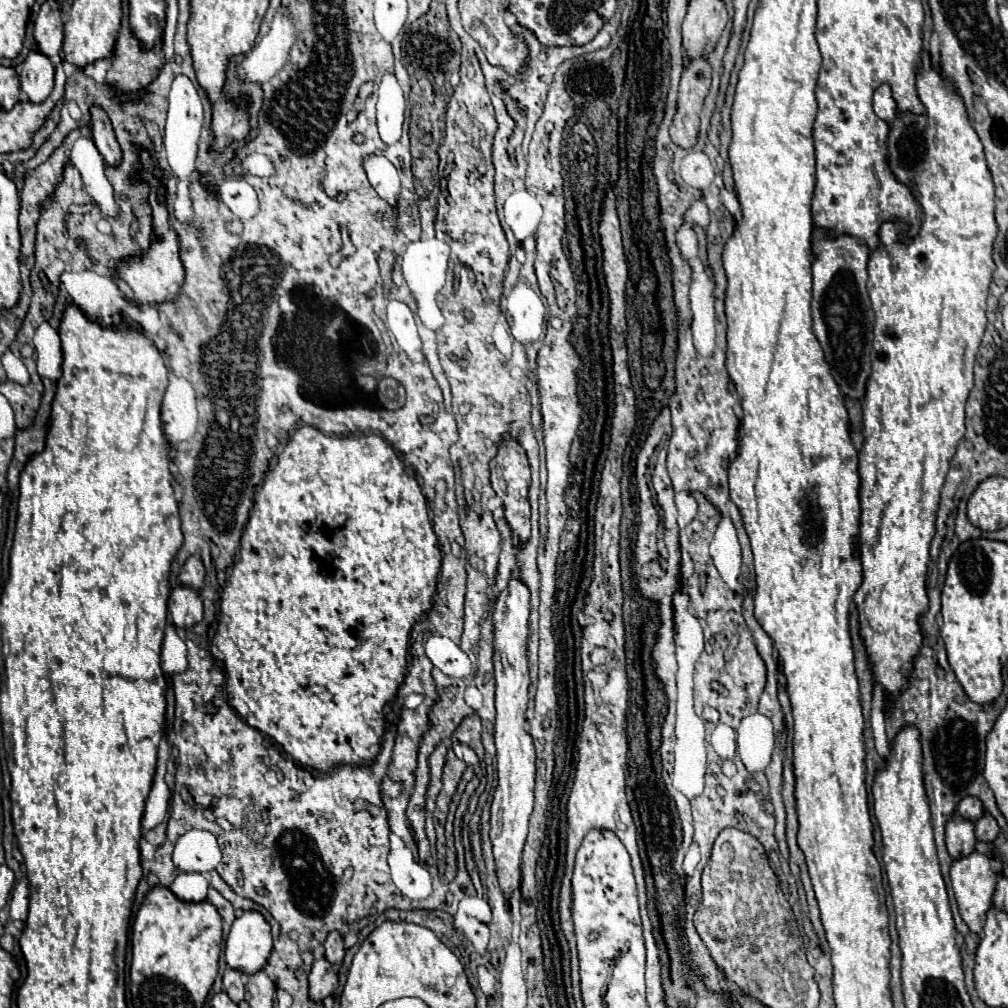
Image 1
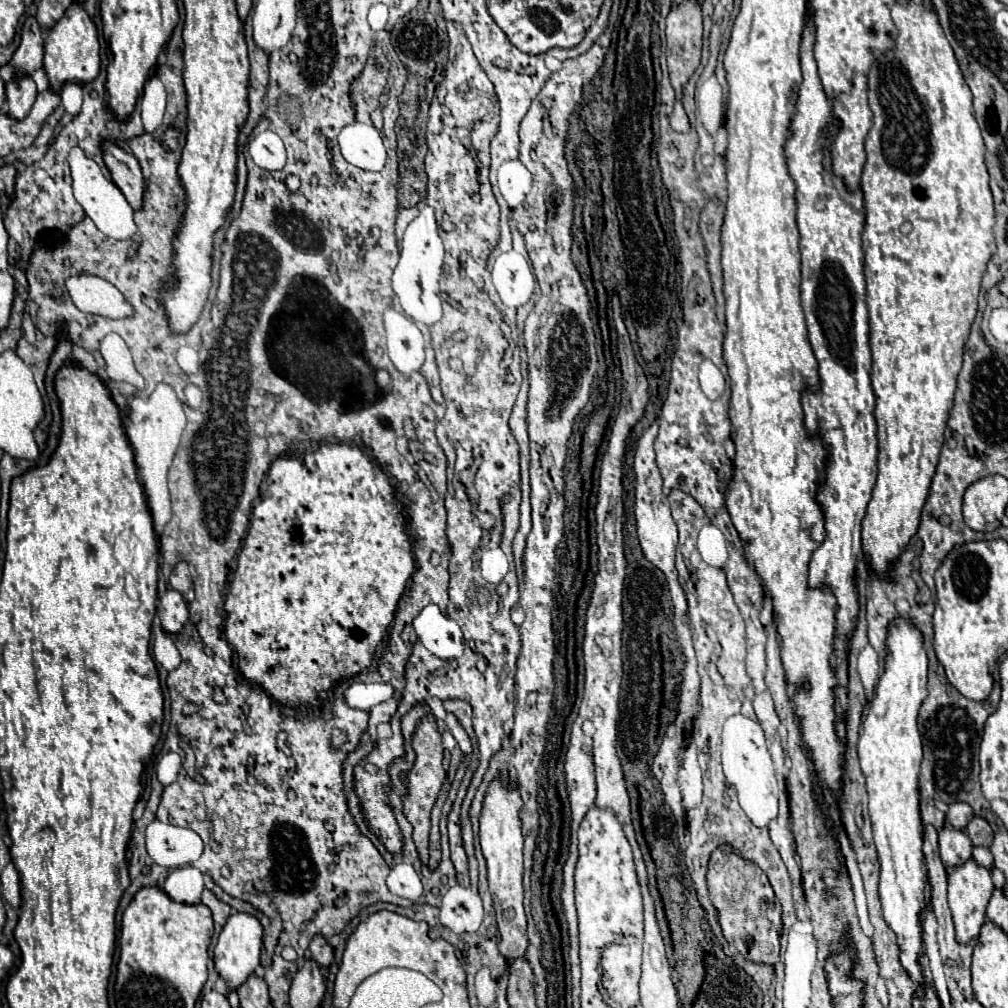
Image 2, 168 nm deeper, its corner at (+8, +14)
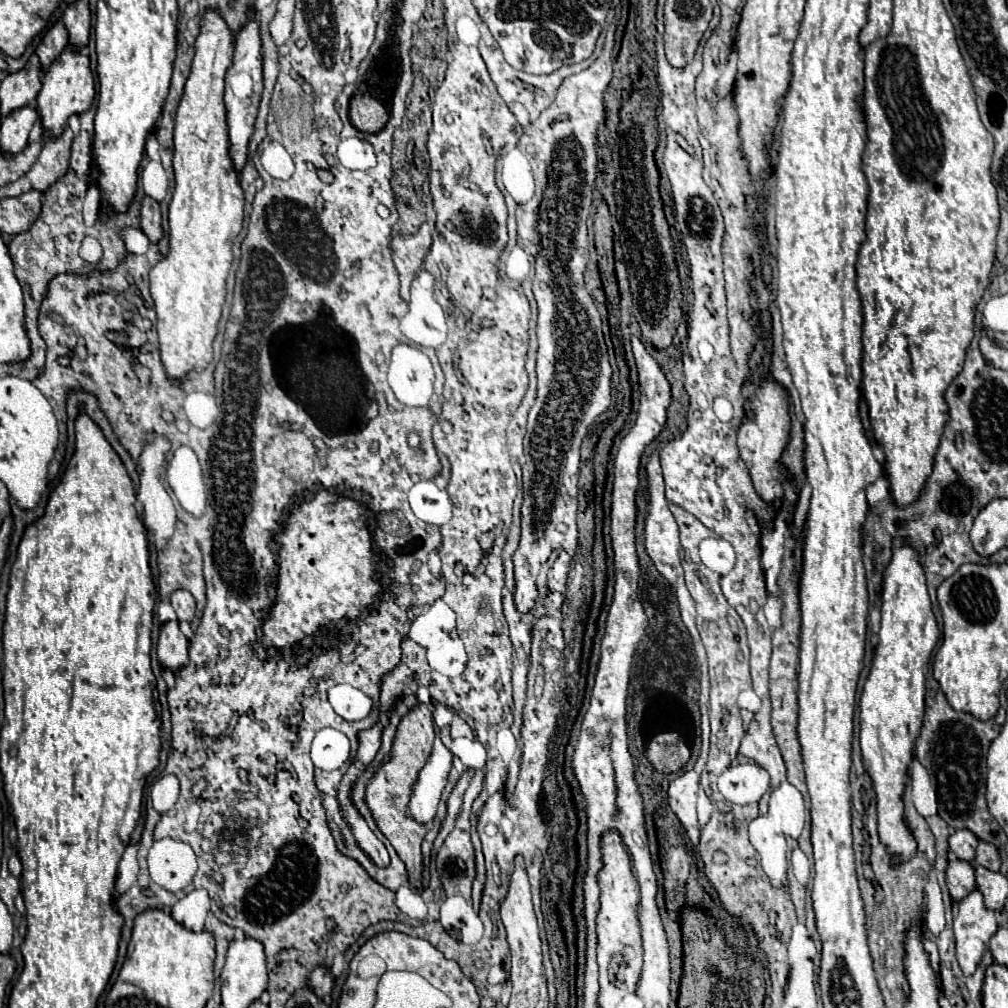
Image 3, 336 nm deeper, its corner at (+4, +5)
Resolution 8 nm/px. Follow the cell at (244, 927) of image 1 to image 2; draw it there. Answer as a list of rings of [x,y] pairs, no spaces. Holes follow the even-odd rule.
[[[235,912],[227,918],[227,924],[219,934],[213,954],[215,954],[215,968],[229,988],[239,988],[247,980],[247,976],[259,966],[261,944],[263,944],[263,926],[255,916],[247,912]]]

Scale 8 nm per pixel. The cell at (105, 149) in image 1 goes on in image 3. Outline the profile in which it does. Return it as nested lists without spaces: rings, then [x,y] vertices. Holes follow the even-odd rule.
[[[151,197],[143,199],[143,207],[141,207],[141,229],[149,237],[151,243],[159,243],[161,237],[163,237],[159,203],[155,199],[151,199]]]

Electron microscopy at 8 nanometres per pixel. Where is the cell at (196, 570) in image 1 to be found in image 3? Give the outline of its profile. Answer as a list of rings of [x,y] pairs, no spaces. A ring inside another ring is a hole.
[[[183,589],[175,591],[171,595],[171,605],[173,605],[179,621],[193,621],[193,617],[195,617],[195,599],[189,591],[183,591]]]

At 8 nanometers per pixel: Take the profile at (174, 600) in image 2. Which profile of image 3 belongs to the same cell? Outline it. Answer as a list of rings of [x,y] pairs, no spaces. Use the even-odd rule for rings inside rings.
[[[169,621],[161,627],[159,635],[159,645],[157,645],[157,659],[163,669],[179,671],[189,663],[189,653],[187,653],[189,641],[185,635],[179,631],[177,621]]]

